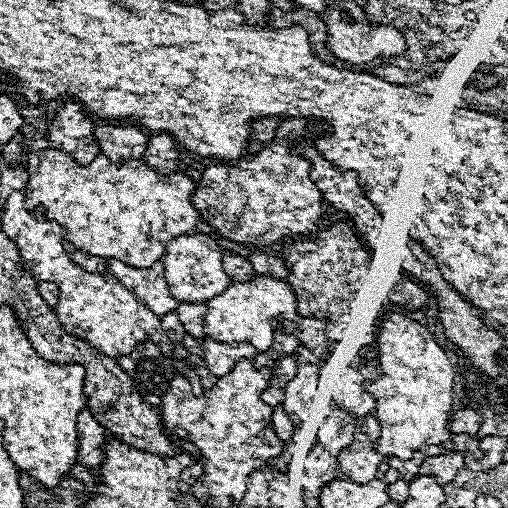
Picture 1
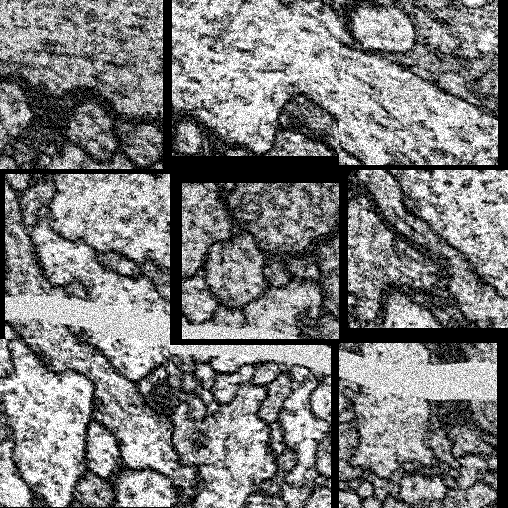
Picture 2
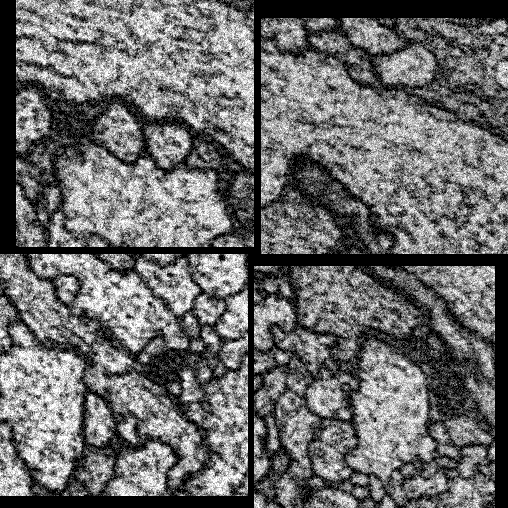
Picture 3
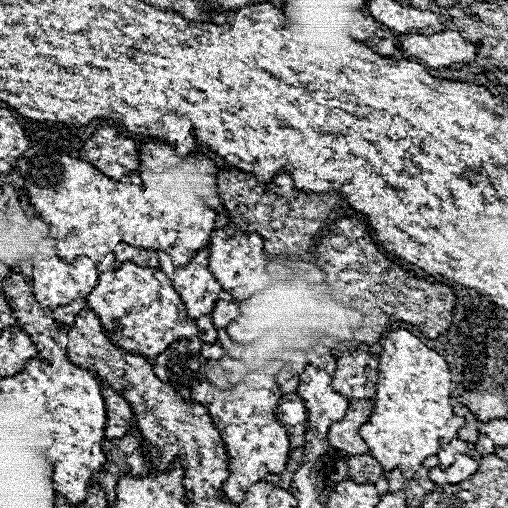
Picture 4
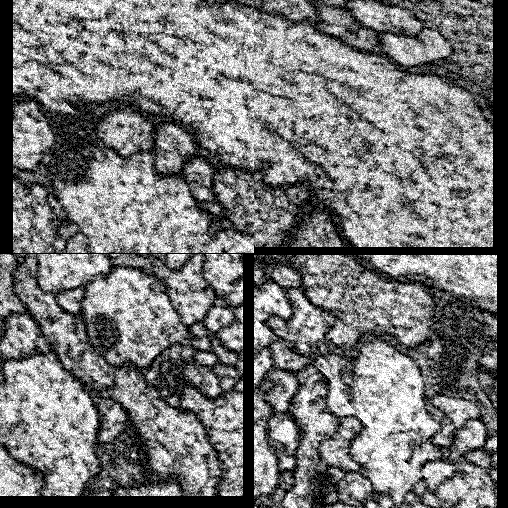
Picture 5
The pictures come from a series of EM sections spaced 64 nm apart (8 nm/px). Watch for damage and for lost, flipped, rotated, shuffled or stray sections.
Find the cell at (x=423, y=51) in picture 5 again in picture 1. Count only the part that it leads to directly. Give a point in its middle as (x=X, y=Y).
(x=351, y=38)

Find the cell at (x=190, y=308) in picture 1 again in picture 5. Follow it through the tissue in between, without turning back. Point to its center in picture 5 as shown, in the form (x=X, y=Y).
(x=221, y=315)

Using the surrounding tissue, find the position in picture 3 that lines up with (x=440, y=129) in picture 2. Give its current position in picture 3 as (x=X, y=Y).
(x=455, y=162)

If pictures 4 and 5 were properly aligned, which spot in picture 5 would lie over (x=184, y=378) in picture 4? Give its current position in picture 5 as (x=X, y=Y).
(x=175, y=384)

